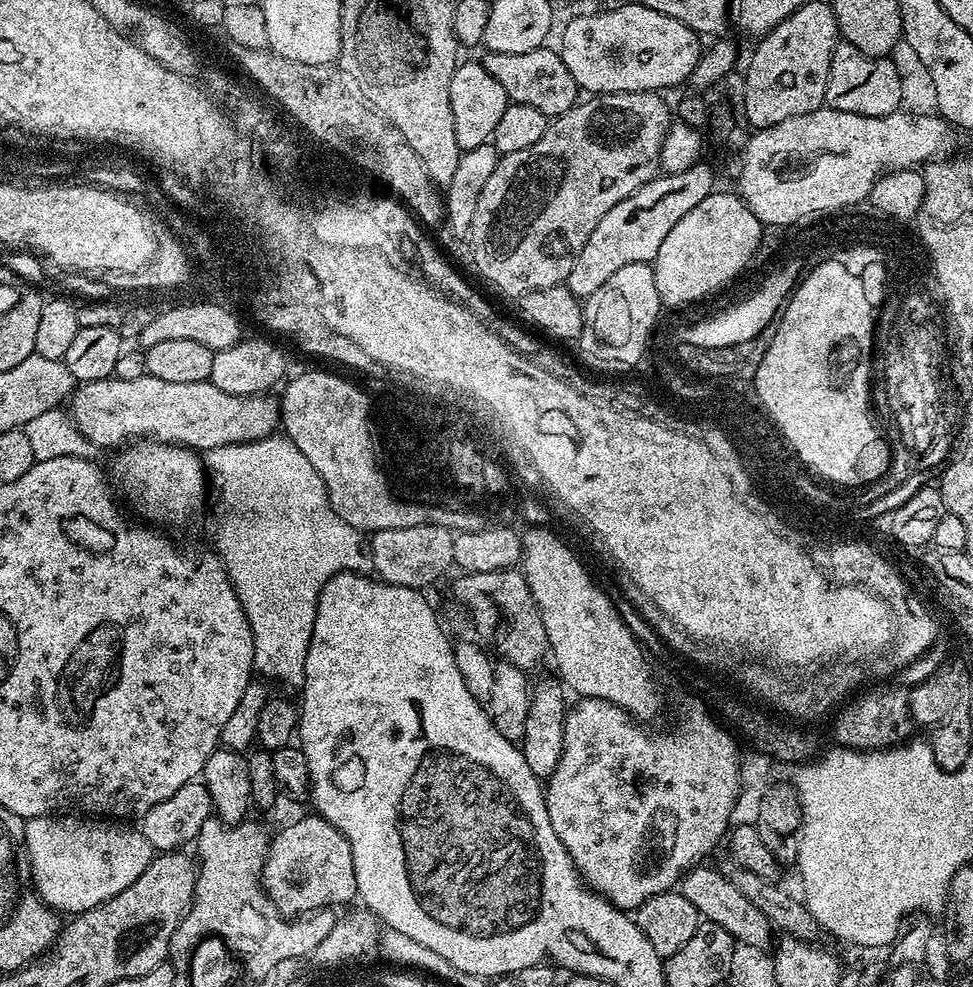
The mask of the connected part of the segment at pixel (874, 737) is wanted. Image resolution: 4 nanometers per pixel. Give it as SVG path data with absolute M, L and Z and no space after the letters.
M880 682L875 686L865 687L843 705L844 709L840 708L835 713L837 716L832 724L832 736L839 747L857 748L859 752L869 752L875 748L894 748L913 735L914 721L908 701L909 689L899 688L892 683L896 682Z

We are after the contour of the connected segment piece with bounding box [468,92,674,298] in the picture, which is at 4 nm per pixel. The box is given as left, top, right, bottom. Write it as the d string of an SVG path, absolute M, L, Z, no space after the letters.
M605 92L593 95L591 98L584 98L588 100L581 99L570 110L555 117L549 123L546 134L542 134L542 138L538 138L538 142L534 142L534 146L499 157L497 165L494 167L494 174L490 174L486 186L482 186L482 195L478 197L478 207L474 209L474 222L470 226L468 235L472 247L471 263L484 275L492 275L492 284L502 295L523 298L534 290L546 290L556 284L564 284L571 268L575 266L579 252L586 245L586 240L590 238L590 234L593 233L598 222L605 217L606 212L617 206L618 202L622 202L624 198L629 198L643 184L649 183L658 176L660 151L664 145L664 139L668 137L668 129L674 120L670 104L667 104L662 97L660 92Z

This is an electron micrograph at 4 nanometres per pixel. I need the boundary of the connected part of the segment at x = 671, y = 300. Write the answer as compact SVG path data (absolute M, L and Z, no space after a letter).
M713 190L698 206L683 215L670 230L658 249L652 264L654 282L658 286L661 305L674 310L681 300L692 299L732 276L747 260L748 253L761 251L758 217L735 191Z

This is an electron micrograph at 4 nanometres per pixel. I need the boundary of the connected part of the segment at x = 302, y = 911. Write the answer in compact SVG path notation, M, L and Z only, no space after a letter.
M304 814L300 821L285 823L277 836L271 837L268 853L264 859L264 869L260 872L260 882L264 893L276 903L277 910L289 918L304 918L310 912L322 908L335 909L336 904L348 904L357 899L356 879L354 878L354 854L350 842L330 822L315 814Z

